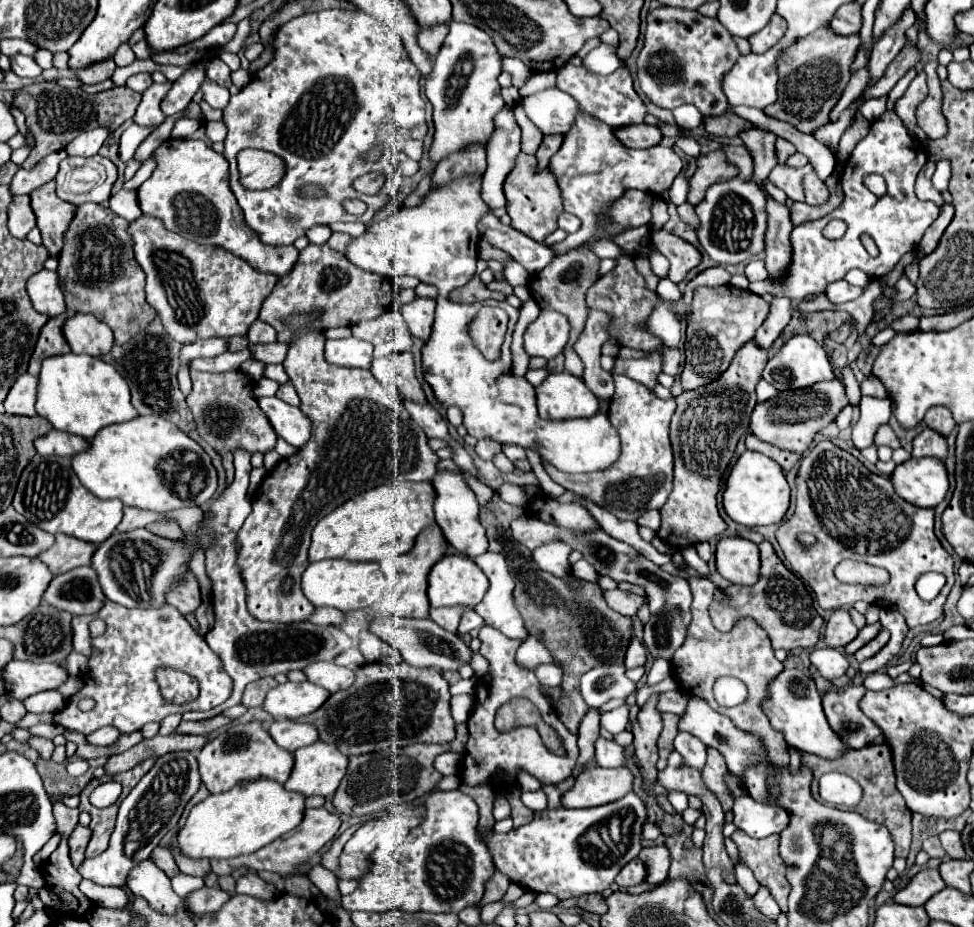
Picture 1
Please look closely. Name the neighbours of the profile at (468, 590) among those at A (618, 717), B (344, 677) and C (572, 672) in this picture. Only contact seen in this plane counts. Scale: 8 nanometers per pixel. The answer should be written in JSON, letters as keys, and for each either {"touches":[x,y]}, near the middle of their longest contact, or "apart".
{"A":"apart","B":"apart","C":"apart"}

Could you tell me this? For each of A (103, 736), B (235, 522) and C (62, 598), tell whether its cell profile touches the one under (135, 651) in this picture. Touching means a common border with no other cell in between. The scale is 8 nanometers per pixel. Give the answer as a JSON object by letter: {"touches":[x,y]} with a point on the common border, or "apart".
{"A":{"touches":[104,726]},"B":{"touches":[225,672]},"C":{"touches":[93,613]}}

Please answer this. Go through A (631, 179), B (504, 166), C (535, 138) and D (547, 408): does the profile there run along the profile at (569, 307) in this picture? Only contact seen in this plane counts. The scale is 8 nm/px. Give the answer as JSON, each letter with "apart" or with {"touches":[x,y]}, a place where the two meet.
{"A":{"touches":[572,249]},"B":"apart","C":"apart","D":{"touches":[571,373]}}

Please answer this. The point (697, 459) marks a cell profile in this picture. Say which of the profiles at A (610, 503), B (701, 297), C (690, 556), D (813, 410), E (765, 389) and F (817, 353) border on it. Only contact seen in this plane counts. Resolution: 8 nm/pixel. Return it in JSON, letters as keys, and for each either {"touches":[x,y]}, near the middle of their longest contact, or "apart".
{"A":{"touches":[672,453]},"B":{"touches":[722,372]},"C":{"touches":[685,547]},"D":{"touches":[750,417]},"E":{"touches":[755,391]},"F":{"touches":[764,368]}}

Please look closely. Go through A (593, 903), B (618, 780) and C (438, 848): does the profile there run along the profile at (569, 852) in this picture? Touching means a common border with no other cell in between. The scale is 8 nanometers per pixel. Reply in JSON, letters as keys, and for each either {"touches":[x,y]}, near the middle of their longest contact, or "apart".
{"A":{"touches":[586,894]},"B":{"touches":[595,806]},"C":{"touches":[490,853]}}

